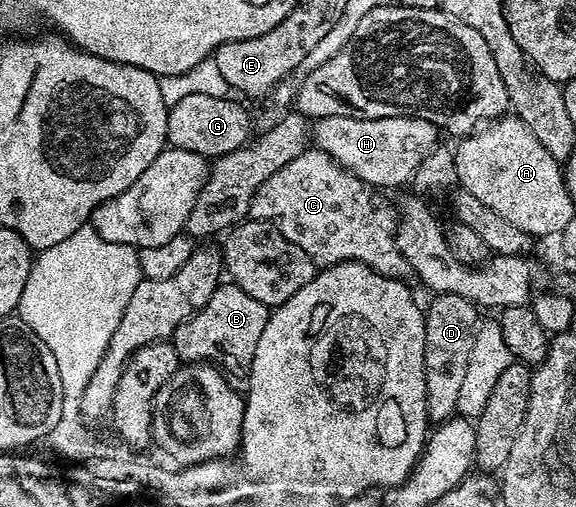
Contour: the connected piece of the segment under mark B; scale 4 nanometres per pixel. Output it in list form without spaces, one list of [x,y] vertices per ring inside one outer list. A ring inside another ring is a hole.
[[[222,284],[206,300],[198,312],[194,312],[185,322],[178,324],[170,339],[178,352],[181,363],[207,362],[219,366],[229,379],[247,379],[254,364],[254,352],[258,352],[258,340],[268,323],[269,307],[263,306],[254,296],[246,296],[242,288],[235,284]]]

